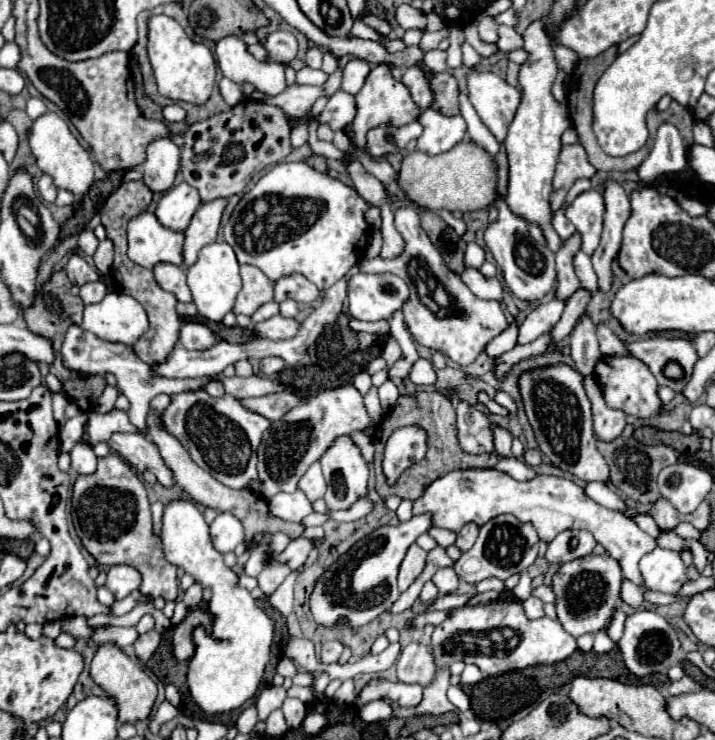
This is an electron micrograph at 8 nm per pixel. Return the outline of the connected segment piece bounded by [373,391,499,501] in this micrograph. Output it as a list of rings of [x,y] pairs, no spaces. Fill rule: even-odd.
[[[425,391],[425,393],[415,393],[411,397],[399,397],[395,409],[391,413],[385,415],[385,419],[377,425],[375,429],[375,435],[373,435],[373,445],[375,445],[375,477],[377,477],[377,491],[381,497],[389,497],[389,495],[399,495],[401,499],[419,499],[423,495],[423,491],[439,477],[443,477],[445,473],[453,471],[453,469],[489,469],[497,463],[497,455],[495,453],[481,453],[481,455],[469,455],[469,453],[463,453],[461,447],[459,447],[459,441],[457,441],[457,429],[455,429],[455,407],[451,405],[449,397],[439,393],[439,391]],[[405,425],[417,425],[417,427],[423,427],[423,431],[427,431],[427,457],[409,467],[399,479],[395,485],[387,485],[385,481],[385,475],[381,471],[381,461],[383,461],[383,447],[385,447],[385,441],[389,439],[391,431],[399,429],[399,427],[405,427]]]

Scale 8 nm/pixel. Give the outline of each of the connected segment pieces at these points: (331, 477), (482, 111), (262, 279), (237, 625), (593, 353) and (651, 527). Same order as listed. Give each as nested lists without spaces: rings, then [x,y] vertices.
[[[339,437],[321,457],[327,493],[323,497],[327,509],[349,509],[357,499],[369,495],[369,467],[351,439]]]
[[[469,69],[467,91],[471,105],[485,127],[495,135],[495,139],[503,141],[521,101],[519,89],[491,71]]]
[[[241,265],[241,277],[243,277],[243,289],[237,295],[233,313],[253,315],[263,303],[269,303],[273,299],[273,281],[267,279],[263,271],[251,265]]]
[[[171,501],[165,507],[163,513],[163,529],[161,529],[161,541],[163,541],[163,551],[165,559],[177,567],[183,567],[185,573],[189,573],[203,589],[211,589],[213,597],[209,599],[209,613],[213,615],[213,625],[209,633],[199,633],[195,637],[195,653],[189,661],[189,671],[187,671],[187,687],[189,693],[193,695],[195,703],[201,707],[201,711],[209,715],[221,715],[229,713],[235,709],[241,709],[243,703],[253,699],[263,683],[263,673],[271,657],[271,645],[273,645],[273,621],[267,617],[267,613],[257,605],[257,599],[251,597],[251,593],[243,587],[239,587],[239,575],[223,563],[223,555],[213,549],[211,539],[209,539],[209,525],[205,523],[201,511],[193,501]]]
[[[587,313],[579,317],[579,323],[571,333],[571,357],[583,375],[591,375],[595,363],[603,357],[595,337],[595,323]]]
[[[637,515],[633,521],[635,521],[635,523],[637,523],[645,533],[649,533],[651,537],[655,537],[655,539],[659,537],[659,533],[661,533],[661,531],[659,531],[657,523],[655,523],[649,515]]]

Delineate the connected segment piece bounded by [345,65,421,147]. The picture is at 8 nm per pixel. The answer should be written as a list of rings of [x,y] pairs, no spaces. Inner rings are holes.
[[[377,65],[369,73],[363,89],[357,93],[357,117],[355,117],[353,125],[349,125],[349,129],[345,129],[345,131],[355,141],[357,147],[365,147],[365,133],[369,129],[377,127],[379,123],[385,123],[385,121],[391,121],[395,127],[401,127],[401,125],[415,121],[419,117],[419,113],[421,113],[421,109],[411,99],[407,87],[403,83],[395,81],[385,65]]]

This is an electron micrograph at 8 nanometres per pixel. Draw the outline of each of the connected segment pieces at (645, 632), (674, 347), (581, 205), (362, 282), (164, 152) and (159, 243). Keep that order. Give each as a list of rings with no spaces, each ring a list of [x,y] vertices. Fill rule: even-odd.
[[[635,611],[625,619],[625,631],[619,641],[611,641],[607,630],[601,630],[595,635],[595,653],[607,653],[611,649],[619,649],[627,669],[639,677],[651,675],[651,673],[665,673],[677,659],[679,659],[679,649],[681,643],[677,639],[675,629],[655,611]]]
[[[649,337],[649,339],[639,339],[639,341],[629,341],[625,343],[629,355],[635,359],[643,361],[649,371],[655,375],[659,385],[667,385],[675,391],[681,391],[693,371],[697,357],[697,351],[691,341],[685,339],[667,339],[667,337]],[[669,361],[675,361],[683,369],[681,379],[669,379],[665,375],[665,365]]]
[[[589,189],[581,193],[569,207],[567,207],[567,217],[569,221],[577,227],[577,231],[583,237],[583,247],[587,255],[595,251],[601,239],[601,229],[603,229],[603,213],[605,213],[605,201],[603,195]]]
[[[357,273],[349,281],[349,311],[361,321],[391,319],[407,299],[407,283],[393,273]]]
[[[171,137],[153,139],[147,145],[145,157],[145,185],[151,191],[167,191],[179,169],[179,147],[171,141]]]
[[[149,211],[137,215],[135,219],[129,221],[127,225],[127,239],[129,239],[129,249],[127,249],[127,255],[131,261],[135,261],[137,265],[141,267],[147,267],[151,269],[155,263],[173,263],[173,265],[183,265],[183,255],[181,255],[181,249],[183,249],[183,233],[175,233],[167,227],[163,227],[157,217]]]

